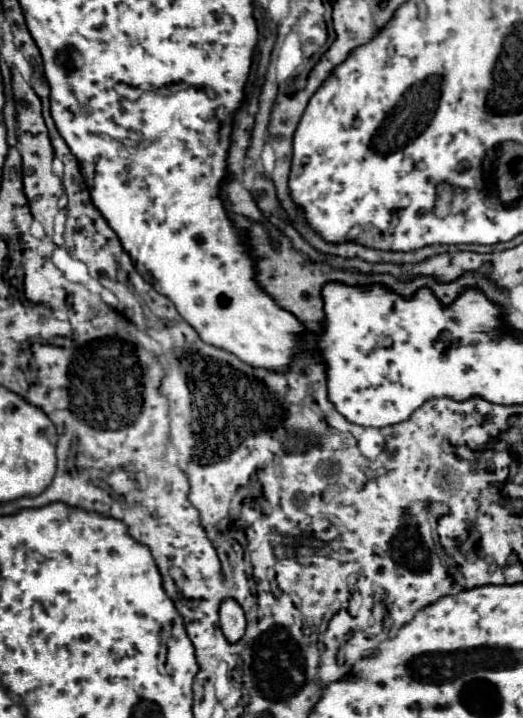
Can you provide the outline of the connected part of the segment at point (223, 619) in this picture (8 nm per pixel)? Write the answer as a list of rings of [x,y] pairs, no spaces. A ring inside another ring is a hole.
[[[225,599],[219,607],[219,625],[223,629],[223,635],[235,643],[243,637],[245,633],[245,615],[241,605],[235,599]]]

